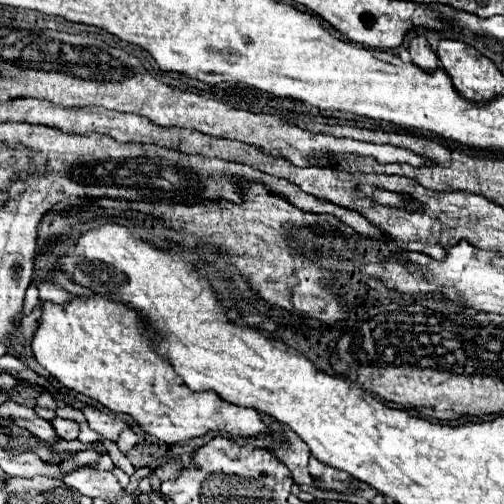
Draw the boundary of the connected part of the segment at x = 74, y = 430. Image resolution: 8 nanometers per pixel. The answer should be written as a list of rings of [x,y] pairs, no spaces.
[[[54,417],[54,419],[52,419],[52,425],[54,425],[54,431],[58,433],[60,439],[72,441],[72,439],[78,437],[78,423],[74,423],[74,421],[70,421],[70,419]]]

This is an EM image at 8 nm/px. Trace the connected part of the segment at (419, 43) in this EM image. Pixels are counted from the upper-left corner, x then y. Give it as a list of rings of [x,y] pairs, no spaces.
[[[416,35],[408,47],[410,51],[410,57],[412,57],[412,63],[418,65],[420,69],[432,73],[438,69],[438,57],[436,53],[430,49],[430,45],[426,43],[426,39],[422,35]]]

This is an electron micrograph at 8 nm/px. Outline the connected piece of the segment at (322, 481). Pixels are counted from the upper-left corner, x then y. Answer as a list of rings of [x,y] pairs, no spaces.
[[[310,457],[310,465],[308,465],[310,475],[314,477],[314,487],[322,489],[322,491],[338,491],[338,493],[346,493],[346,495],[358,495],[364,499],[374,499],[378,495],[378,491],[358,479],[352,479],[346,471],[334,469],[326,463],[316,461],[314,457]]]

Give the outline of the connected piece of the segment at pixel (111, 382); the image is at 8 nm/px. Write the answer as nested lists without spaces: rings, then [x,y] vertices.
[[[78,297],[66,305],[48,301],[42,305],[32,353],[66,389],[82,393],[114,413],[130,415],[136,425],[164,445],[184,445],[210,431],[226,433],[230,437],[272,433],[258,411],[226,403],[216,393],[196,393],[178,385],[176,371],[152,349],[150,337],[154,337],[154,329],[142,315],[110,297]]]

